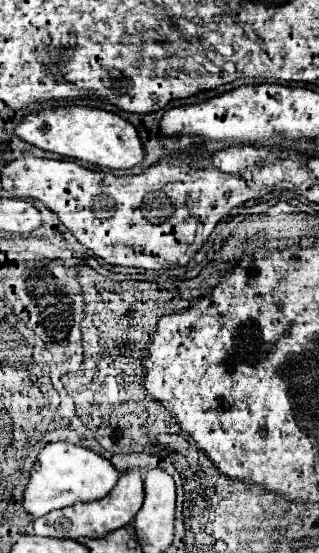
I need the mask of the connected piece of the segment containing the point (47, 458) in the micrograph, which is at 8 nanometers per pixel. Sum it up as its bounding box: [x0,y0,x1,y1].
[24,441,120,517]

